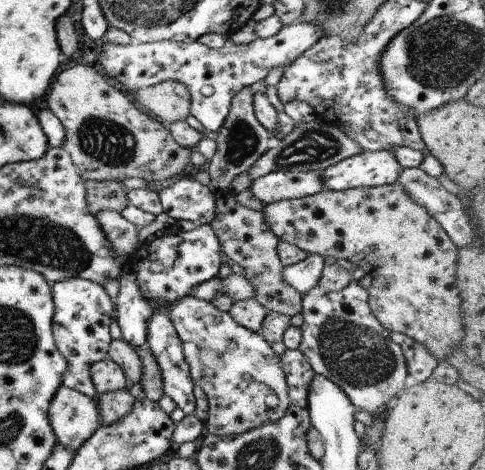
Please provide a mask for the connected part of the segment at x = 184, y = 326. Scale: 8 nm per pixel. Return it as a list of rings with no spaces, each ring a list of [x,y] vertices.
[[[194,296],[171,304],[156,300],[156,306],[168,314],[182,342],[192,381],[208,397],[210,410],[204,424],[209,435],[239,436],[284,416],[290,400],[281,359],[260,332],[251,332],[237,324],[229,312],[216,310],[212,302]]]

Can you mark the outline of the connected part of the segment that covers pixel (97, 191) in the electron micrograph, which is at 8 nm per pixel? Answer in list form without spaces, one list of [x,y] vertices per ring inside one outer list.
[[[86,180],[86,204],[88,212],[96,216],[98,212],[117,211],[128,207],[128,190],[122,181],[97,182]]]

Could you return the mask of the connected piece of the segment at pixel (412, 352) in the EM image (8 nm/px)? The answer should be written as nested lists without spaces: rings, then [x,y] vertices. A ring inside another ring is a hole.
[[[389,332],[392,341],[401,346],[407,371],[418,383],[422,383],[432,377],[434,368],[438,366],[435,358],[423,347],[420,347],[410,337],[398,333]]]

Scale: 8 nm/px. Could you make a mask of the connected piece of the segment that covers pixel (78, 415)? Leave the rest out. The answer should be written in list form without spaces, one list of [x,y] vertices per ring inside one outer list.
[[[63,385],[52,398],[49,420],[57,443],[72,454],[76,454],[102,426],[100,410],[94,398]]]

